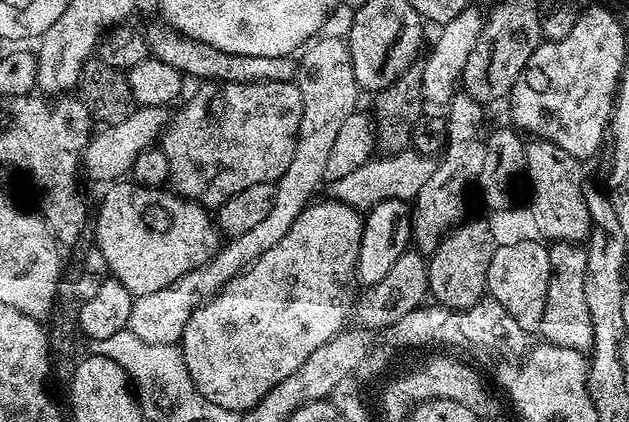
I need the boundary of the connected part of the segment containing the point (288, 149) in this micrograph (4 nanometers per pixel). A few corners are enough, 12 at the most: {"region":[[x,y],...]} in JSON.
{"region":[[205,82],[161,135],[174,193],[204,208],[275,184],[295,82]]}

